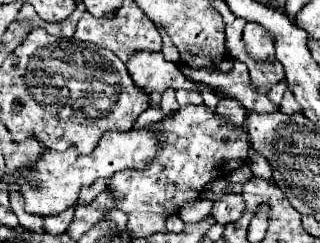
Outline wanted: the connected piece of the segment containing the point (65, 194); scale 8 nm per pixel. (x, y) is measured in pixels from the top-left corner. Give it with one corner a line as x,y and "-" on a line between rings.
148,124
144,128
134,128
128,132
106,132
96,146
96,150
88,156
78,154
76,148
68,148
66,152
44,152
38,168
34,168
34,180
40,182
38,188
28,186
28,174
22,178
22,192
26,210
30,214
38,216
52,216
58,212
64,212
70,206
76,206
78,190
84,186
84,182
94,182
96,178
110,178
112,174
126,170
126,168
146,168
160,150
160,140
156,138
156,124

